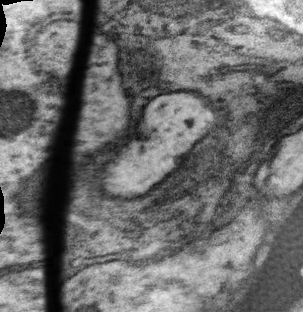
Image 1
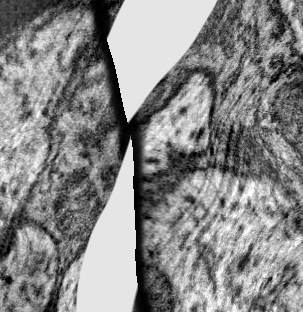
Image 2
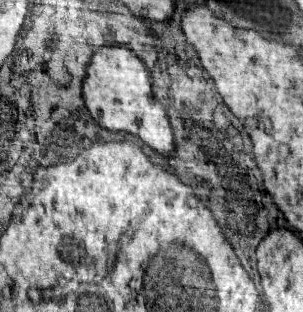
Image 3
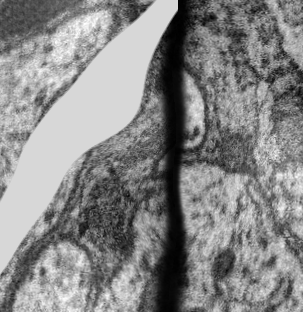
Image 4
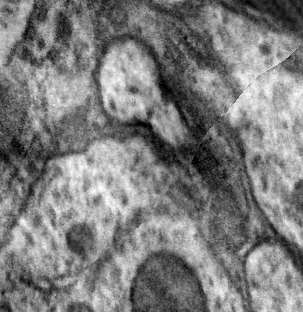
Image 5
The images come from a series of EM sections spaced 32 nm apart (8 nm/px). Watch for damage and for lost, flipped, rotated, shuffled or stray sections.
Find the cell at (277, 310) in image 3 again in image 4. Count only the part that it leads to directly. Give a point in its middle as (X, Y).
(44, 311)

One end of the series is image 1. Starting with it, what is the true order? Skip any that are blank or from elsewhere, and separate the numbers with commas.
1, 2, 4, 5, 3

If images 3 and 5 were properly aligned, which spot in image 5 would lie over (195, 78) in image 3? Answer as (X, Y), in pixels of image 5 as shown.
(206, 68)

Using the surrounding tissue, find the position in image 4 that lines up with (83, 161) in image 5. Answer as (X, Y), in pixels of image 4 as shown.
(226, 180)

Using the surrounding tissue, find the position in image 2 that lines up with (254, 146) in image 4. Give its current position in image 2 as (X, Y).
(263, 148)

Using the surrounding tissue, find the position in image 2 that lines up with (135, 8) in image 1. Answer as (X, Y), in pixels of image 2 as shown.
(291, 146)

